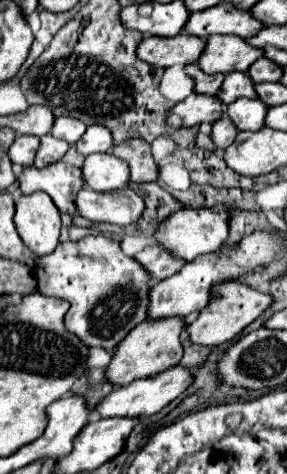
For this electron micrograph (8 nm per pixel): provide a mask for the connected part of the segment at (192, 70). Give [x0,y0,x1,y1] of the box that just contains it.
[184,64,224,96]

